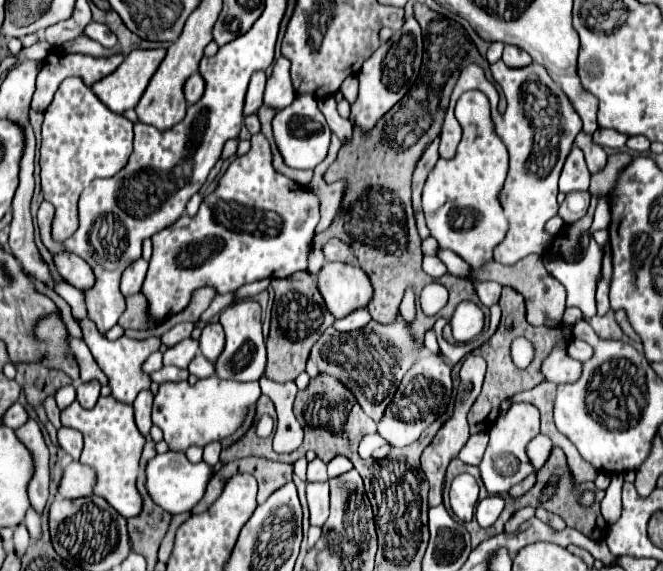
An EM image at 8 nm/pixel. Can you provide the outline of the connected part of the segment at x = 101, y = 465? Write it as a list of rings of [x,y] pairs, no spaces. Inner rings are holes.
[[[145,389],[137,395],[133,407],[119,403],[109,395],[109,397],[99,397],[93,409],[83,409],[77,401],[73,401],[73,405],[69,405],[61,413],[61,423],[65,427],[81,431],[85,437],[81,463],[97,471],[95,493],[107,499],[107,503],[113,505],[123,517],[137,517],[137,513],[141,513],[141,493],[137,491],[135,479],[139,473],[139,459],[145,445],[145,437],[149,435],[151,429],[151,411],[153,411],[151,405],[153,405],[153,393]],[[133,409],[135,409],[135,421],[133,421]]]

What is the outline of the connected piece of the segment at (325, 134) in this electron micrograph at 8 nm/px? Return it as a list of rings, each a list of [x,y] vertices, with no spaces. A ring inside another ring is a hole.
[[[307,95],[295,97],[295,101],[289,107],[277,111],[273,119],[273,135],[285,163],[295,169],[315,169],[327,157],[331,143],[331,129],[327,127],[325,117],[319,111],[315,99]]]

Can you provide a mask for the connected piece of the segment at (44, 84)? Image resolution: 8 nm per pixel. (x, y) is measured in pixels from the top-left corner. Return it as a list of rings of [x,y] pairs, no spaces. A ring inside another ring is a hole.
[[[53,51],[43,61],[43,69],[37,75],[37,91],[33,95],[31,107],[35,111],[45,111],[51,103],[59,83],[65,77],[81,77],[85,85],[93,85],[95,81],[107,77],[113,73],[123,61],[123,55],[111,55],[111,57],[91,57],[91,55],[63,55],[59,51]]]

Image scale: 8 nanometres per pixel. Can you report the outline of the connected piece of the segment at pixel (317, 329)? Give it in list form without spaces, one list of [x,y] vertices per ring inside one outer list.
[[[309,271],[293,273],[291,277],[285,279],[273,279],[271,287],[275,289],[275,303],[273,303],[269,341],[267,341],[265,375],[273,381],[285,383],[285,381],[295,381],[295,377],[305,371],[305,363],[311,347],[317,343],[321,331],[335,323],[335,317],[325,309],[325,301],[321,293],[317,293],[317,277],[311,275]]]

